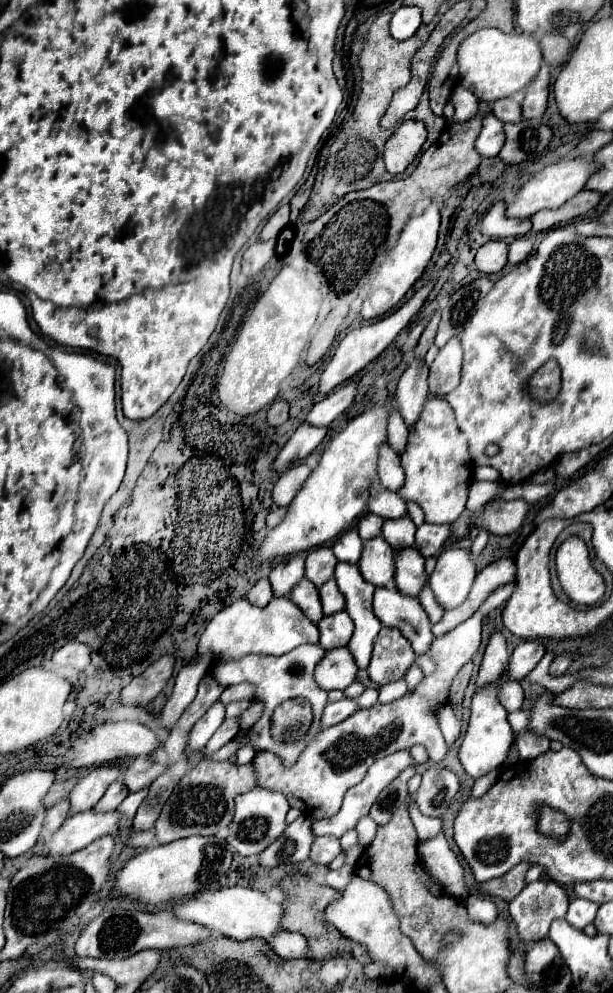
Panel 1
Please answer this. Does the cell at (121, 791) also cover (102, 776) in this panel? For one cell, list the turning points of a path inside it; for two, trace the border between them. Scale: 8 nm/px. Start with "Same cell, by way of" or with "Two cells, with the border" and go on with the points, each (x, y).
Two cells, with the border (91, 810), (101, 800), (101, 797), (103, 797), (105, 791), (107, 791), (107, 789), (115, 781), (122, 780)

